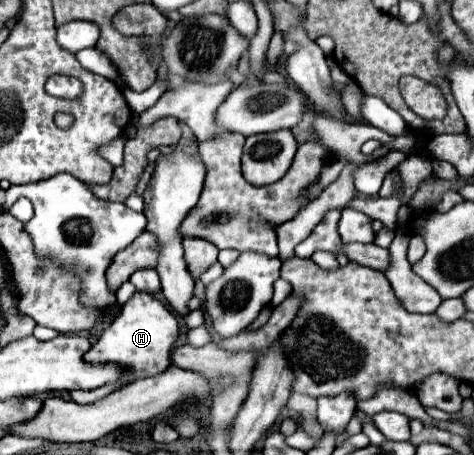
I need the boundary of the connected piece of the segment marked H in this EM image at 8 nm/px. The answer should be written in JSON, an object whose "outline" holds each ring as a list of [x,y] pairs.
{"outline":[[[135,292],[133,298],[121,308],[119,316],[111,322],[111,326],[101,334],[97,344],[85,354],[87,362],[101,364],[101,362],[113,362],[113,364],[123,364],[129,366],[129,376],[125,374],[125,382],[121,378],[117,382],[109,382],[97,390],[89,392],[71,392],[73,402],[97,402],[105,398],[105,394],[111,394],[123,384],[129,384],[137,378],[147,378],[147,376],[157,376],[161,370],[167,370],[171,360],[171,350],[179,338],[179,322],[175,314],[171,314],[165,304],[155,300],[155,296],[145,294],[145,292]]]}

